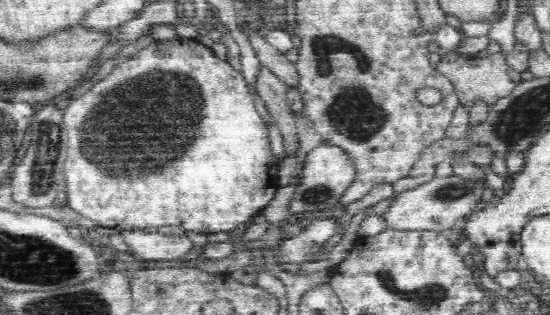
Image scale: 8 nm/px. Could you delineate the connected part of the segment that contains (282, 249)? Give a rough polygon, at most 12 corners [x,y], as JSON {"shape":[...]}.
{"shape":[[333,218],[283,237],[275,258],[299,265],[314,262],[337,232]]}

